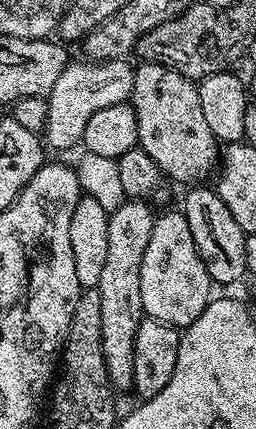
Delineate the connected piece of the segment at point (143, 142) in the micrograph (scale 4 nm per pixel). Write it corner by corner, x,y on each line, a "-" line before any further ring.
141,63
133,75
131,104
137,120
137,145
155,159
168,180
201,183
204,177
212,178
219,165
219,140
207,127
197,88
190,78
166,65

